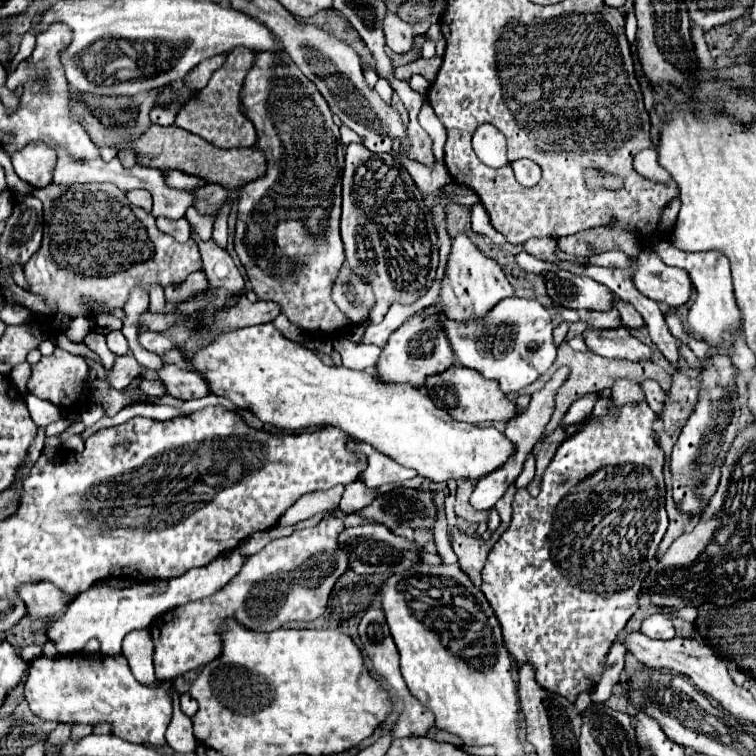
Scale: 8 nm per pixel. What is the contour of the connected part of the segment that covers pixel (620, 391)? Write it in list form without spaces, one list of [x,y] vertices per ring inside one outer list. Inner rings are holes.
[[[630,379],[616,381],[616,385],[612,387],[612,403],[616,407],[624,407],[628,403],[638,403],[638,401],[644,401],[644,391],[640,383]]]

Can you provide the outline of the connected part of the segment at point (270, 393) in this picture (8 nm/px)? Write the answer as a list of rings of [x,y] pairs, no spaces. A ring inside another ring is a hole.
[[[272,323],[250,327],[250,331],[218,333],[208,345],[196,353],[182,353],[192,363],[192,369],[200,373],[210,393],[230,399],[238,409],[252,411],[262,423],[270,423],[280,429],[308,429],[308,427],[340,427],[354,439],[372,445],[380,453],[396,459],[400,465],[418,471],[418,475],[430,481],[448,479],[482,479],[500,469],[512,455],[514,445],[494,427],[478,427],[452,419],[444,409],[436,407],[428,395],[408,385],[382,385],[370,371],[352,371],[346,367],[328,367],[308,347],[288,341]],[[234,333],[250,333],[250,343],[236,339]]]

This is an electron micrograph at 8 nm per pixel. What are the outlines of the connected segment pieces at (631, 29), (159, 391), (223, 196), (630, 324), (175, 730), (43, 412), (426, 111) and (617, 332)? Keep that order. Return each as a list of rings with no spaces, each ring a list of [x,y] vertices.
[[[632,11],[626,15],[626,37],[630,41],[632,55],[636,55],[636,19],[634,19],[634,13]]]
[[[150,381],[150,383],[140,383],[138,389],[144,393],[144,395],[152,395],[152,397],[162,397],[166,393],[164,385],[160,381]]]
[[[204,185],[196,191],[192,191],[196,197],[196,209],[200,213],[208,213],[208,215],[216,215],[218,209],[226,203],[228,199],[228,191],[222,185]]]
[[[616,297],[614,307],[620,311],[624,327],[628,327],[628,329],[640,329],[640,327],[644,327],[644,319],[642,319],[642,315],[640,315],[632,305],[628,305],[628,303],[624,303],[624,301],[620,301],[620,299]]]
[[[174,707],[174,719],[166,731],[166,743],[178,753],[190,753],[196,749],[196,737],[192,733],[192,721],[186,717],[180,707]]]
[[[26,397],[26,405],[28,405],[30,415],[38,427],[48,427],[52,421],[58,421],[64,417],[62,407],[50,403],[50,401],[38,399],[38,397]]]
[[[424,99],[424,105],[422,105],[420,115],[418,115],[418,121],[434,141],[432,151],[434,151],[436,161],[442,161],[444,159],[444,143],[446,143],[446,127],[436,117],[436,113],[434,113],[434,109],[432,109],[428,99]]]
[[[586,327],[582,337],[592,353],[608,357],[608,359],[640,361],[640,359],[652,357],[652,351],[644,343],[640,343],[636,337],[632,337],[630,331],[624,327],[620,327],[620,329]]]

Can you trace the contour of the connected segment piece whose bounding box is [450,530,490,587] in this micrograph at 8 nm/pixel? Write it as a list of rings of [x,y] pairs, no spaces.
[[[460,530],[450,534],[450,537],[452,538],[450,540],[452,548],[458,556],[458,564],[464,573],[472,579],[472,583],[476,587],[480,587],[480,583],[482,583],[480,573],[482,573],[482,567],[486,563],[486,555],[490,551],[490,543],[476,537],[474,533],[468,535]]]

